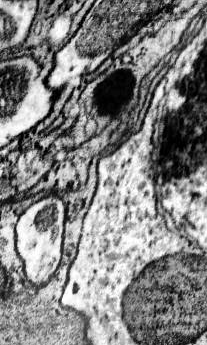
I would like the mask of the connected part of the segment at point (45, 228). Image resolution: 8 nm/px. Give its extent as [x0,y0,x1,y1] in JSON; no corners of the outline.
[16,195,66,285]

